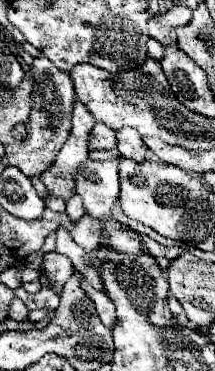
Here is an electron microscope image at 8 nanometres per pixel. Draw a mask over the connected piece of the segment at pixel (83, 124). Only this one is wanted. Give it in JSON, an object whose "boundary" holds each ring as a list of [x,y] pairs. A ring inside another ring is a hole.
{"boundary":[[[77,100],[73,108],[73,134],[63,144],[57,160],[41,174],[41,182],[51,192],[59,192],[61,198],[69,200],[73,196],[75,170],[81,168],[81,162],[89,158],[89,132],[95,126],[95,118],[89,110]]]}

